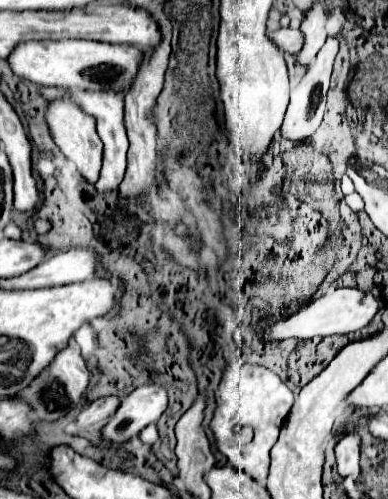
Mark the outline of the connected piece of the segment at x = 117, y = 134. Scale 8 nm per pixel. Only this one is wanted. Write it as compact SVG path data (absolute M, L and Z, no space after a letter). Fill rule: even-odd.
M73 92L69 96L83 112L87 112L89 116L95 118L97 122L97 134L105 146L103 150L103 168L101 168L101 178L97 180L95 188L101 194L113 192L119 188L119 184L123 182L125 176L125 168L127 168L127 148L129 148L129 140L125 134L125 124L123 124L123 96L115 96L115 92Z

